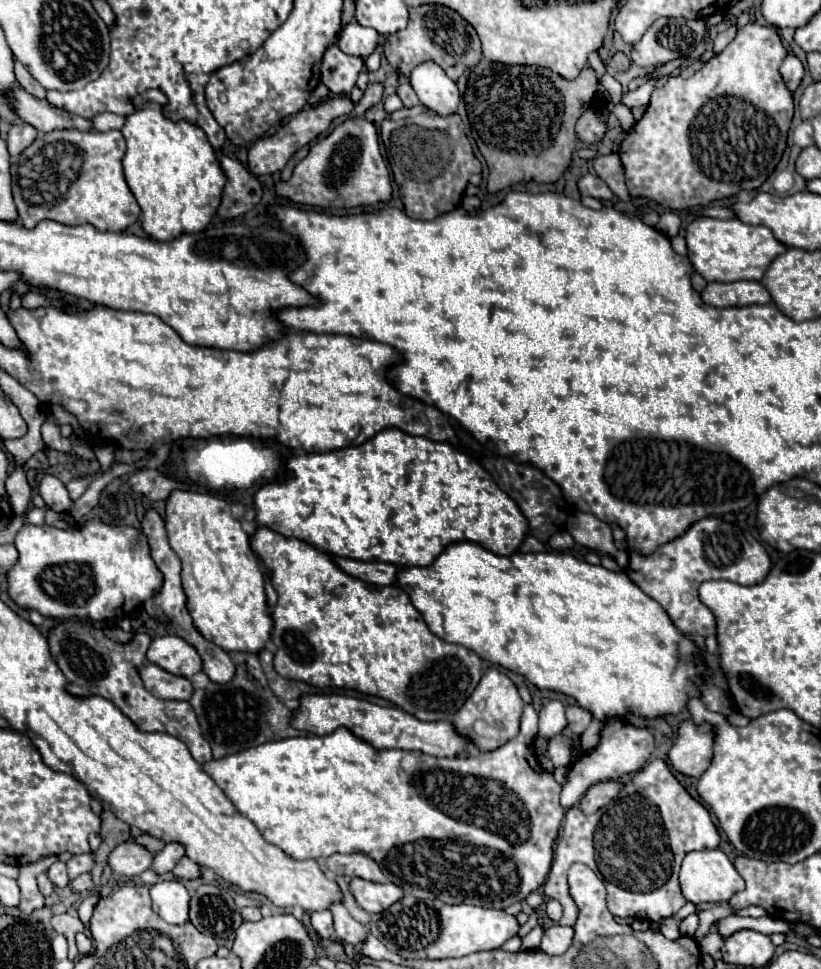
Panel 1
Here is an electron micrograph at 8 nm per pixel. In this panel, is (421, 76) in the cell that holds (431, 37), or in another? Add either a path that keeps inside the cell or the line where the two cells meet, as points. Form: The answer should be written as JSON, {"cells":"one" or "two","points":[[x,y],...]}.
{"cells":"two","points":[[408,77],[415,66],[431,61],[439,64],[447,73],[447,76],[451,80],[456,81]]}

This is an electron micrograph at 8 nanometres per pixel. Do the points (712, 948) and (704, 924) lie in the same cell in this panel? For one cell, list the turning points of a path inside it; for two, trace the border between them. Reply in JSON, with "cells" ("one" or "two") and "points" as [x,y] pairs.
{"cells":"two","points":[[698,941],[701,941],[712,930]]}

